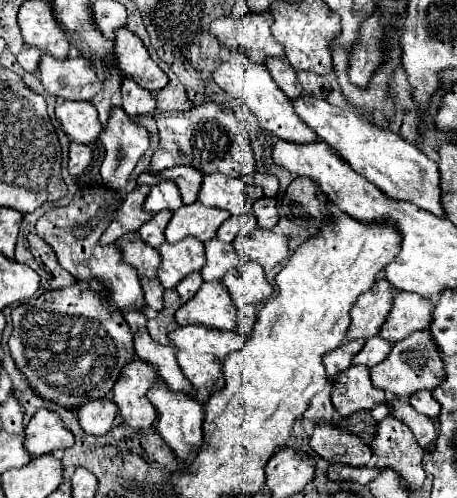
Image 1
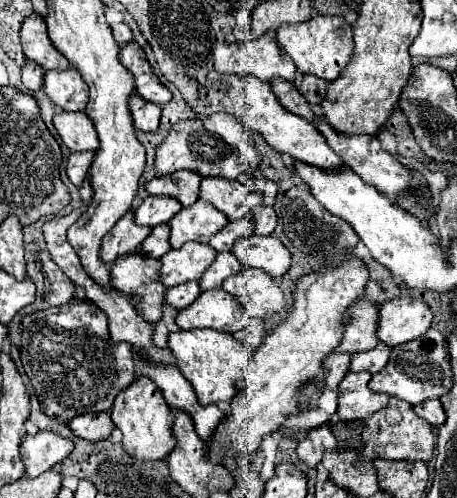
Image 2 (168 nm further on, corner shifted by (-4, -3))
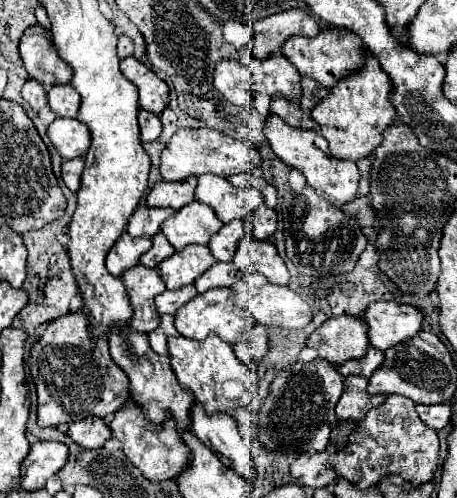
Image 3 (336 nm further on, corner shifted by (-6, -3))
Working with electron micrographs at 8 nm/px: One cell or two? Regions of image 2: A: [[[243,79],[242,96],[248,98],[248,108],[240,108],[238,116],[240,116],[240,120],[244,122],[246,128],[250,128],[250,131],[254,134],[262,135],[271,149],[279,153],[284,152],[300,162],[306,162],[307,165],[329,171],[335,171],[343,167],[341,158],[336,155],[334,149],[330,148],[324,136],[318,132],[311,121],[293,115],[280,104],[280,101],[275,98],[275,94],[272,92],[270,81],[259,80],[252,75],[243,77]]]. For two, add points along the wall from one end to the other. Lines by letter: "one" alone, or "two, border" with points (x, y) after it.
A: one

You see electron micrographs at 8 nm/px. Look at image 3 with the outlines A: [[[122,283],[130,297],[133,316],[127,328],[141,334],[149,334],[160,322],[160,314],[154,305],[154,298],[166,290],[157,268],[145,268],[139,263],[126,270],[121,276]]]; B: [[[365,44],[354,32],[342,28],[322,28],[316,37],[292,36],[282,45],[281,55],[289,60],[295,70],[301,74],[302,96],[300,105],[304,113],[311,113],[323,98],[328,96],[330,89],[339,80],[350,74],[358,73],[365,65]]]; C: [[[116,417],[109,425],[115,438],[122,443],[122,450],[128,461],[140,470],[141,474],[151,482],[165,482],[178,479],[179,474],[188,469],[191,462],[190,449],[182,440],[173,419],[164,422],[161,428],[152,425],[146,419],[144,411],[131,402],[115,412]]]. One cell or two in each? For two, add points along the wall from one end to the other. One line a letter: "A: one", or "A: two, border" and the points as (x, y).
A: one
B: two, border (301, 77), (311, 77), (329, 90)
C: one

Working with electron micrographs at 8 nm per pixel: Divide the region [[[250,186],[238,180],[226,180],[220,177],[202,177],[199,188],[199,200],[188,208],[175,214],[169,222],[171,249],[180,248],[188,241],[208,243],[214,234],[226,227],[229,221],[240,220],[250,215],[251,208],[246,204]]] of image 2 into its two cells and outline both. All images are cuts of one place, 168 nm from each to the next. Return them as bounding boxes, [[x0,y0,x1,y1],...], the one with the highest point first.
[[199,177,251,221],[169,200,228,249]]

